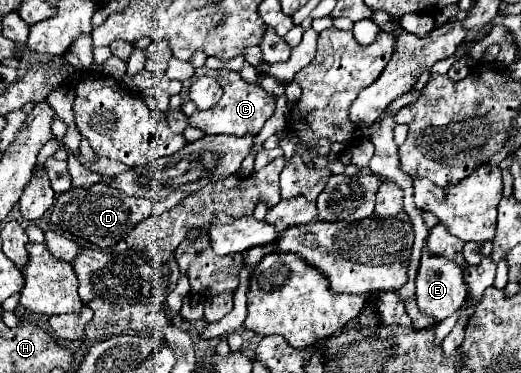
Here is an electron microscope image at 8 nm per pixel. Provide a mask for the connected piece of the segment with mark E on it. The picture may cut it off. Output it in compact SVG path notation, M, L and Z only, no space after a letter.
M423 249L421 253L421 265L415 277L417 285L417 303L419 309L427 315L431 315L435 321L443 321L451 317L467 299L467 285L463 279L463 267L453 265L453 261L445 261L441 257L433 257L429 249Z

